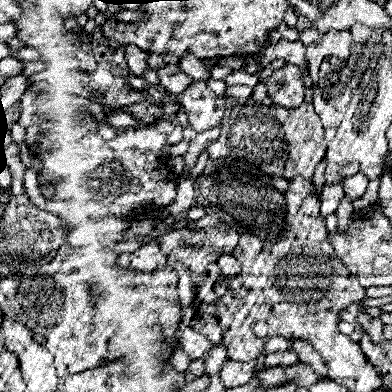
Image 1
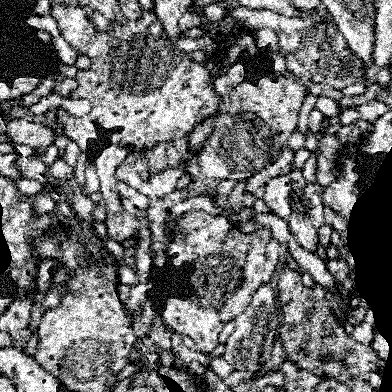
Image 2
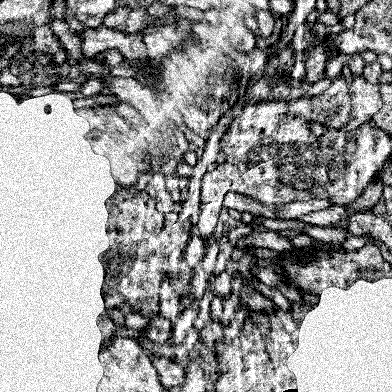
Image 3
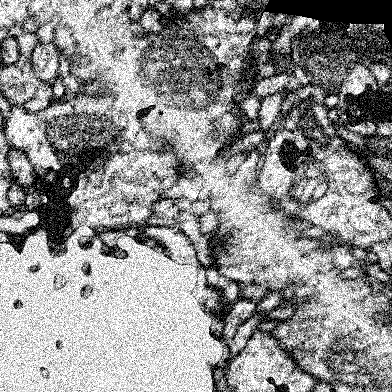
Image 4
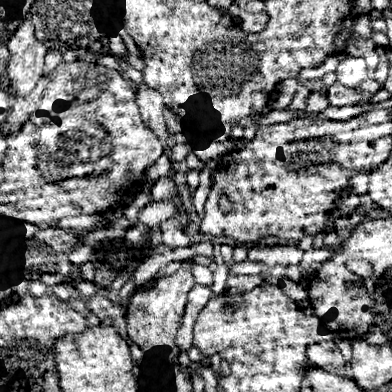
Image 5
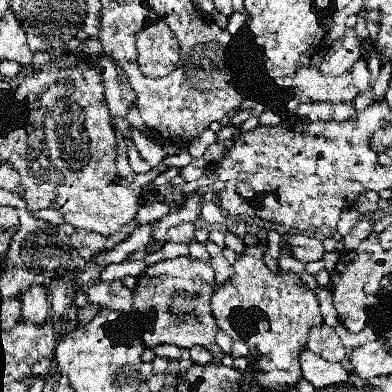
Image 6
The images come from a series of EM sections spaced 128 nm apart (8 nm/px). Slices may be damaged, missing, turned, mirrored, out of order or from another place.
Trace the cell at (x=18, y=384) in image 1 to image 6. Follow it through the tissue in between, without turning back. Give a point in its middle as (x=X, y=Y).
(x=370, y=361)

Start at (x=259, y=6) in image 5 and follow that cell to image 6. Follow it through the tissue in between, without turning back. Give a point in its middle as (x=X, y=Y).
(x=223, y=4)

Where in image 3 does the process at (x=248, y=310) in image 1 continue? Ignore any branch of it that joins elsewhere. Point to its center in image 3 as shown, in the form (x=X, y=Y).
(x=136, y=250)

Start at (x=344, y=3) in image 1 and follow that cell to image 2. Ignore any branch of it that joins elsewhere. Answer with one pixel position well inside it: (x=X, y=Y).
(x=391, y=26)

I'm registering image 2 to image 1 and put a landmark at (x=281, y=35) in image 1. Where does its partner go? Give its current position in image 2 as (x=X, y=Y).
(x=358, y=123)

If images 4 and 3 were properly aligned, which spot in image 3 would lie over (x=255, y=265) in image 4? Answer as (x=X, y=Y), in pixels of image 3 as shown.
(x=144, y=254)

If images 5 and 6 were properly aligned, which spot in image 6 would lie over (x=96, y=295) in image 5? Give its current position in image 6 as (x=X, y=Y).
(x=108, y=288)

